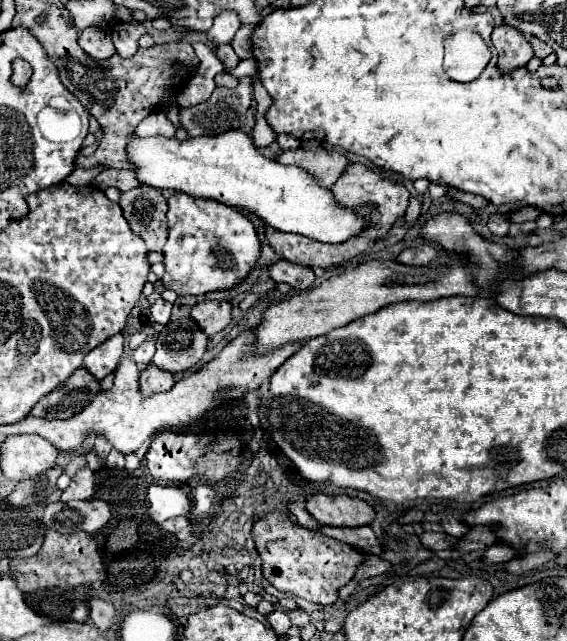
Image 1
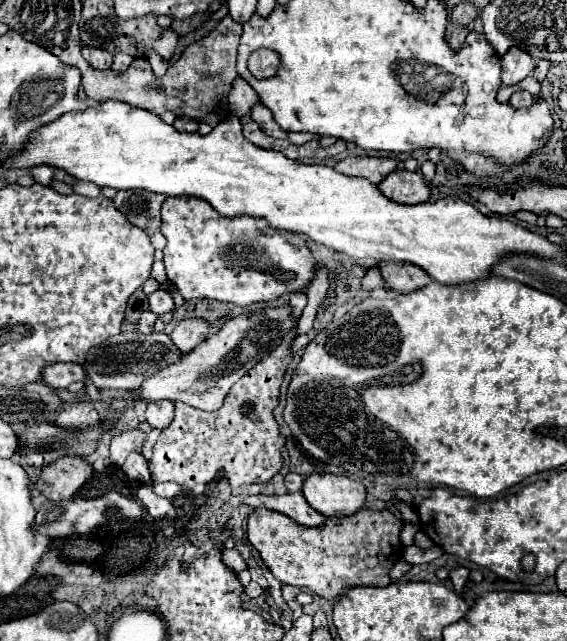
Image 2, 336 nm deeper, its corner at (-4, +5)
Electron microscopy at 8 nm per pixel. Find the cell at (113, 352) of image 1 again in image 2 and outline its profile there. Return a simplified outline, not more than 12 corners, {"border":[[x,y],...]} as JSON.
{"border":[[50,364],[44,368],[44,384],[68,388],[84,380],[80,364]]}

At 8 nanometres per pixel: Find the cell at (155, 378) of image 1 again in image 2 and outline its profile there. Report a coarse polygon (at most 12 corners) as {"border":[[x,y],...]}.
{"border":[[170,400],[148,402],[146,420],[152,428],[168,428],[174,416]]}

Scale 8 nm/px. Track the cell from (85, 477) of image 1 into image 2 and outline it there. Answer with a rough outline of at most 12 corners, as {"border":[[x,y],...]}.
{"border":[[64,456],[40,472],[34,488],[66,500],[92,476],[82,458]]}

